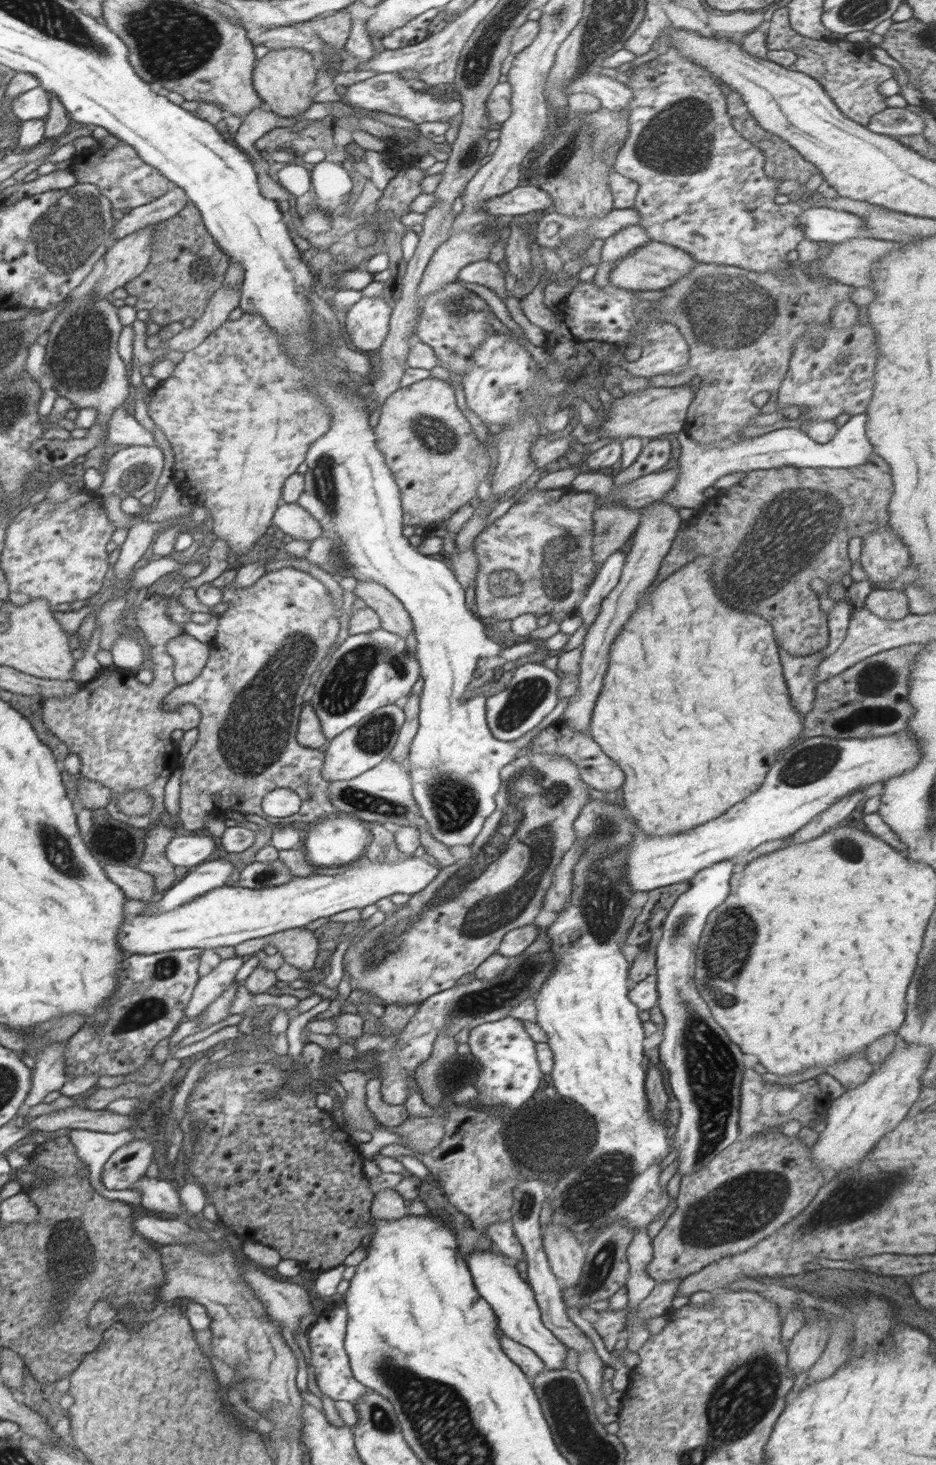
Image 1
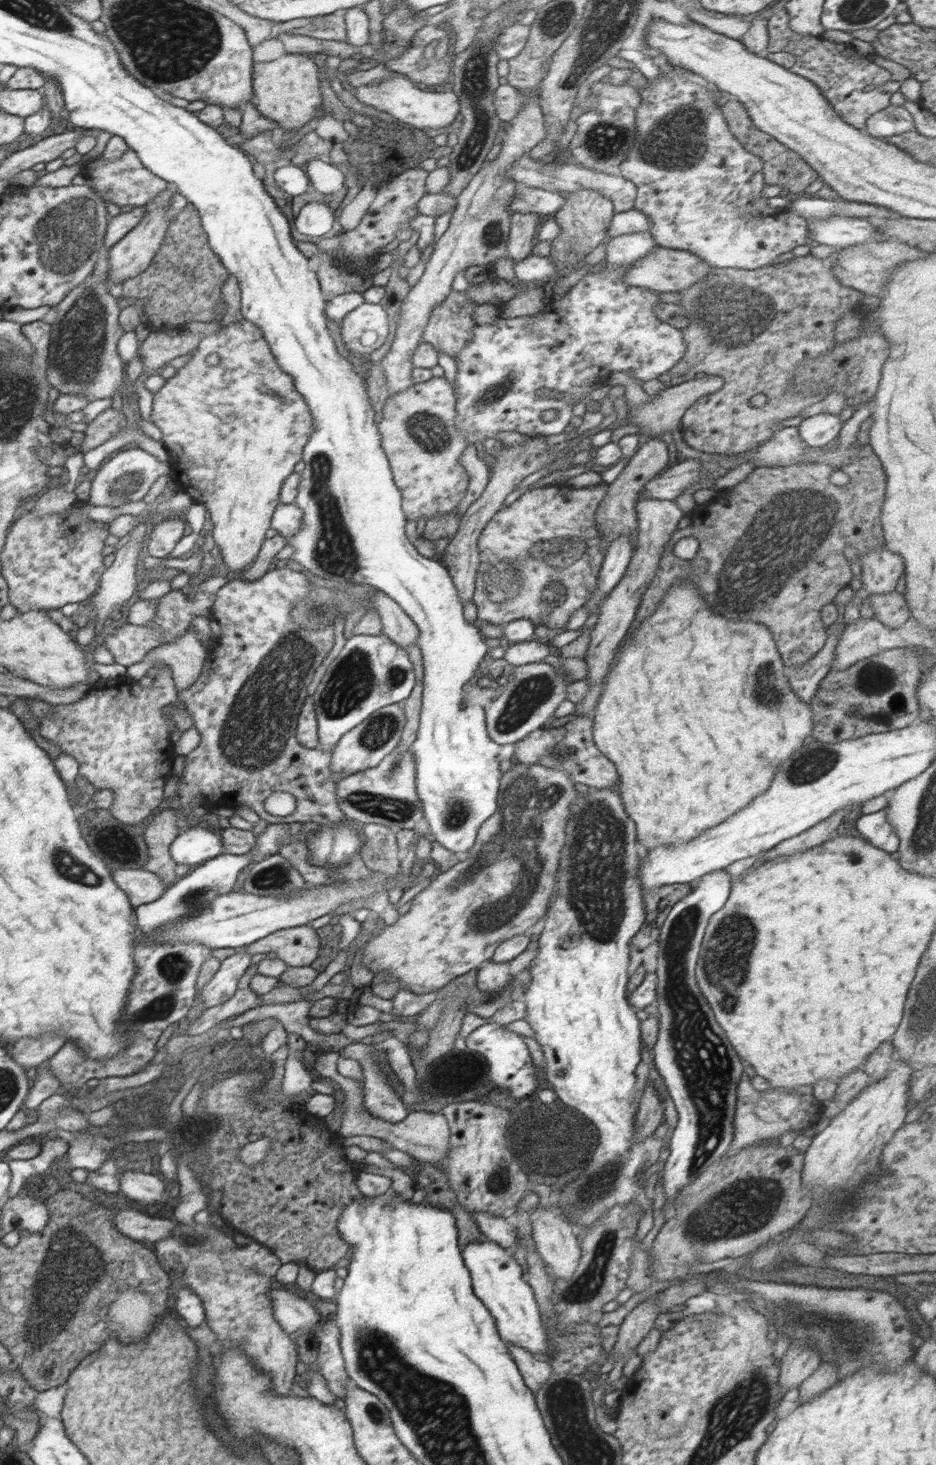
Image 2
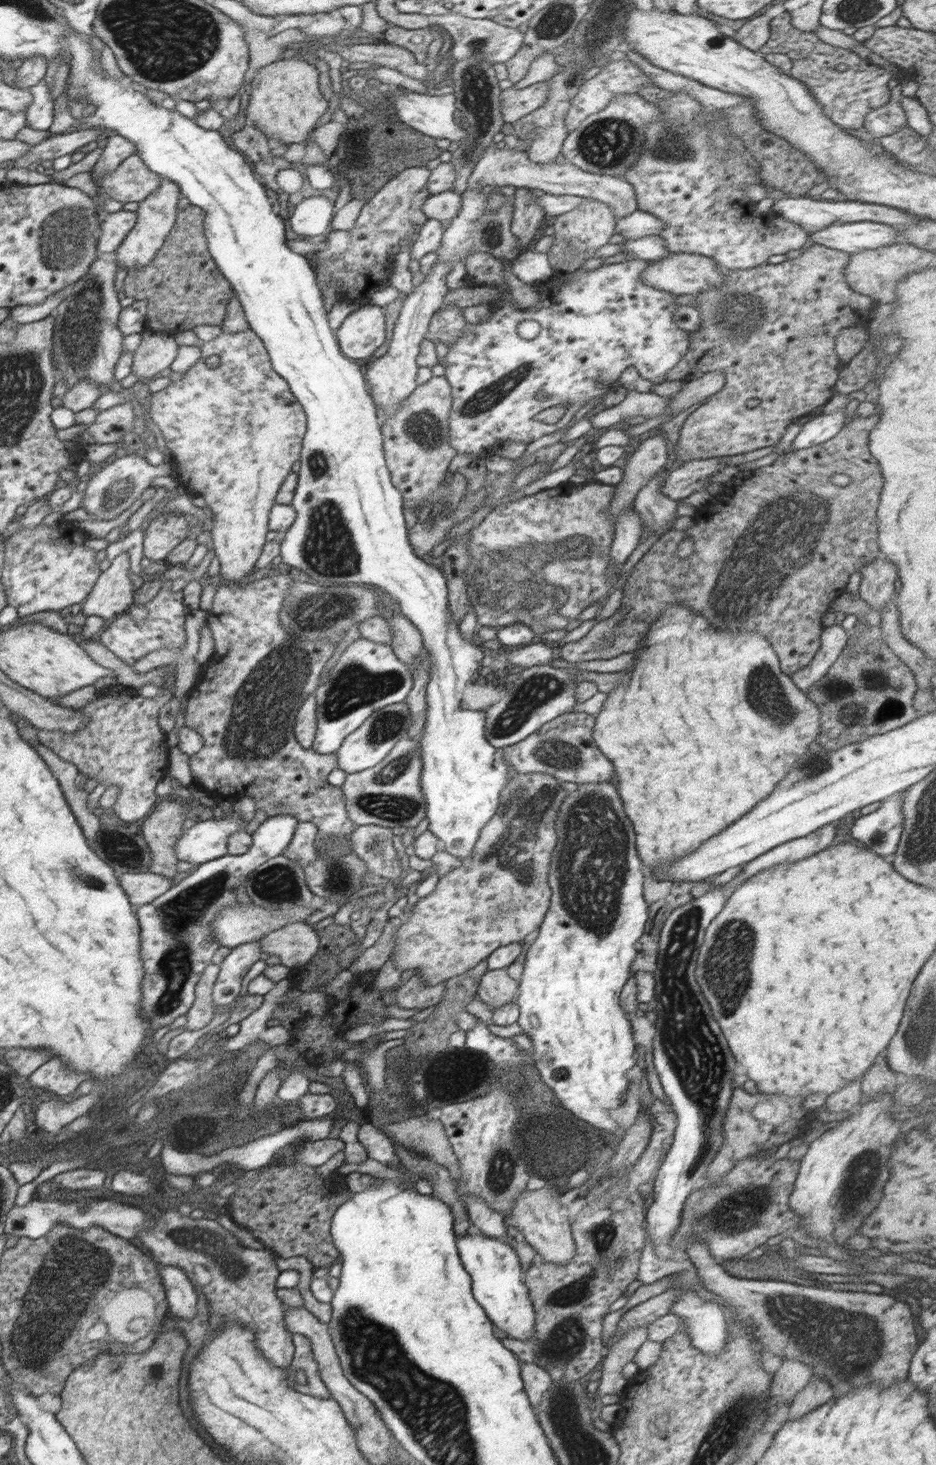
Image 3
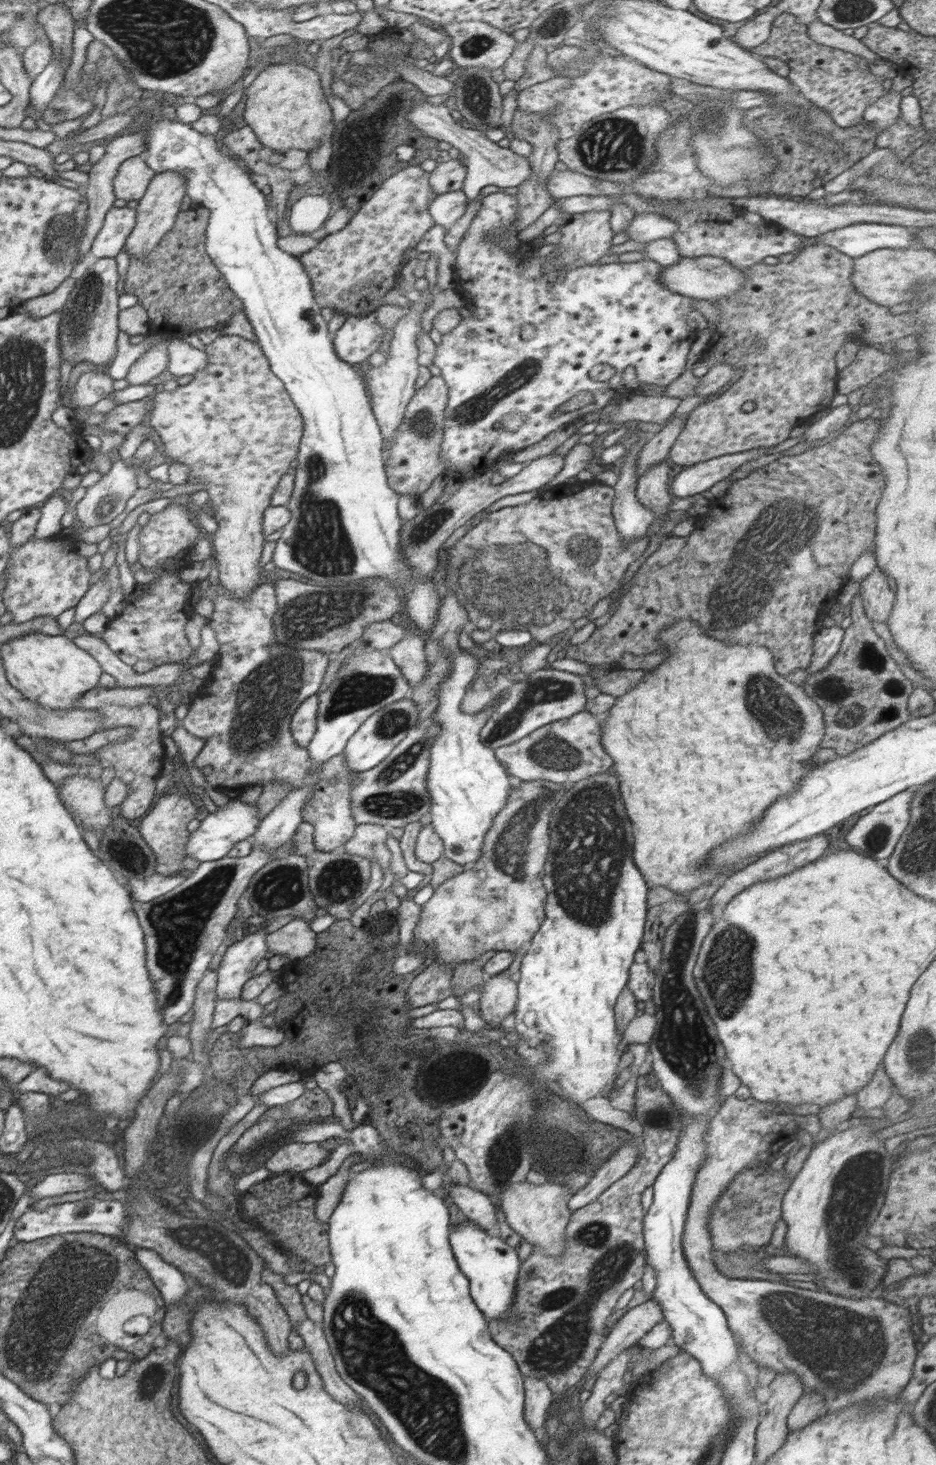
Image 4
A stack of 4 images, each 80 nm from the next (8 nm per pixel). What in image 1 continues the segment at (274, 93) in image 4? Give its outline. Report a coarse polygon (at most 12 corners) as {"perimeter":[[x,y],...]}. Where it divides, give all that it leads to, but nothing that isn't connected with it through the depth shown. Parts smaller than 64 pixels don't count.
{"perimeter":[[271,49],[255,62],[253,87],[281,118],[313,106],[312,54]]}

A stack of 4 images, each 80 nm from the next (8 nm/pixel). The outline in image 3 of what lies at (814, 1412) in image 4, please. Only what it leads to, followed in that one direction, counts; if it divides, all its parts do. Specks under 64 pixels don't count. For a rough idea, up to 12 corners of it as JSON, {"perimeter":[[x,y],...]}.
{"perimeter":[[814,1376],[793,1398],[789,1420],[833,1398],[834,1388]]}

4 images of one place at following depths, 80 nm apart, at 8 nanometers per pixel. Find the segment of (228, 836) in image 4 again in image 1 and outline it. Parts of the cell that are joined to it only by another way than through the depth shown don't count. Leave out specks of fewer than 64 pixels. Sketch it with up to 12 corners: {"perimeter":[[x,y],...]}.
{"perimeter":[[207,831],[179,832],[166,847],[174,866],[198,866],[216,850]]}

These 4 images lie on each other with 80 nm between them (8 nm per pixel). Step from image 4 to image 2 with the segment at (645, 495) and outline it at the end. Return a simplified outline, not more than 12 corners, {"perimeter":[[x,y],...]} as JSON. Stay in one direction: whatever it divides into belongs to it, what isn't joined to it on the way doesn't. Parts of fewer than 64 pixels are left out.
{"perimeter":[[640,497],[635,551],[599,610],[584,659],[597,706],[617,646],[684,515],[674,500]]}

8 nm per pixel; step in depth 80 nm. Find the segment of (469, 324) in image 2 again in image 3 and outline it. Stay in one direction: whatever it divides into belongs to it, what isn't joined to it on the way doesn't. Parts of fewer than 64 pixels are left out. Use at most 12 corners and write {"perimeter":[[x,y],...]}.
{"perimeter":[[442,306],[433,314],[426,338],[450,346],[467,323],[462,308]]}

